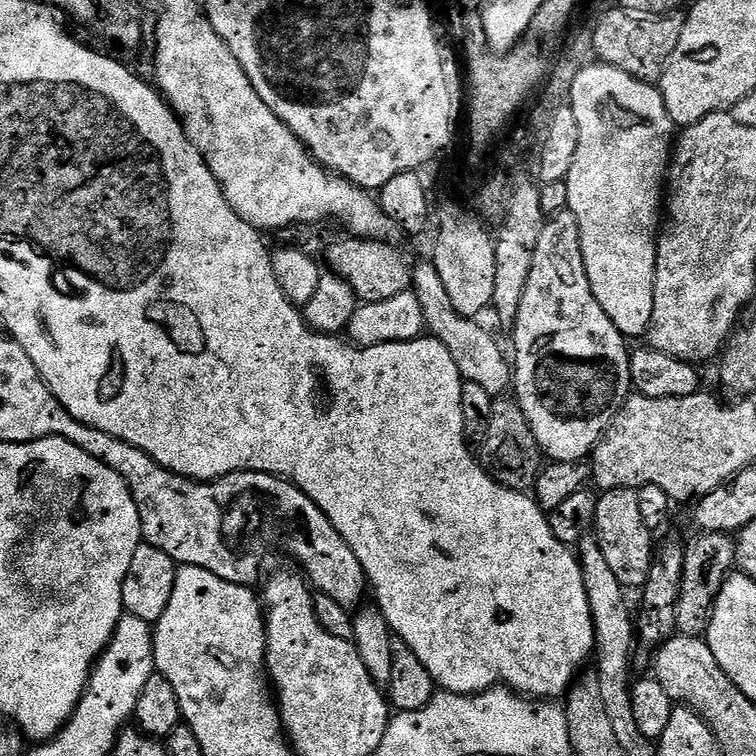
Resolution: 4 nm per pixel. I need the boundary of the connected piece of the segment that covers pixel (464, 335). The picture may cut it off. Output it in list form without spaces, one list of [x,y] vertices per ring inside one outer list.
[[[430,262],[417,263],[412,269],[412,288],[416,297],[420,299],[427,331],[435,339],[440,340],[442,346],[446,346],[446,350],[450,350],[454,366],[458,366],[461,377],[470,382],[478,382],[478,386],[483,386],[493,398],[507,393],[504,391],[507,388],[509,391],[514,384],[514,368],[509,357],[508,360],[504,357],[499,342],[479,324],[479,319],[463,316],[458,314],[458,310],[454,310],[454,302],[450,302],[448,285],[442,282],[435,266]]]

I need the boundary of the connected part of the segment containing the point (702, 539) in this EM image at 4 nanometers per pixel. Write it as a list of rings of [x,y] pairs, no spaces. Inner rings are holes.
[[[697,531],[684,545],[685,566],[682,567],[681,592],[676,608],[676,632],[681,636],[703,637],[712,621],[714,602],[736,562],[736,541],[726,532]]]

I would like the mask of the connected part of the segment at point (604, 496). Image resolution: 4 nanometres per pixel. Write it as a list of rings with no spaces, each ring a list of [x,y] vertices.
[[[610,488],[599,493],[594,535],[600,541],[606,562],[610,570],[614,570],[618,582],[628,590],[642,589],[653,563],[654,532],[646,526],[646,522],[642,522],[642,506],[638,502],[637,489]]]

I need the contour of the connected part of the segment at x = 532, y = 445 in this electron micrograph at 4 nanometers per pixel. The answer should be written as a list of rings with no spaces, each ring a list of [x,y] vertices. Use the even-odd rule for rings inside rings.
[[[493,399],[490,426],[486,430],[486,442],[479,445],[478,459],[499,484],[505,484],[519,492],[535,489],[542,467],[542,453],[534,438],[534,430],[530,430],[530,422],[515,399]]]

